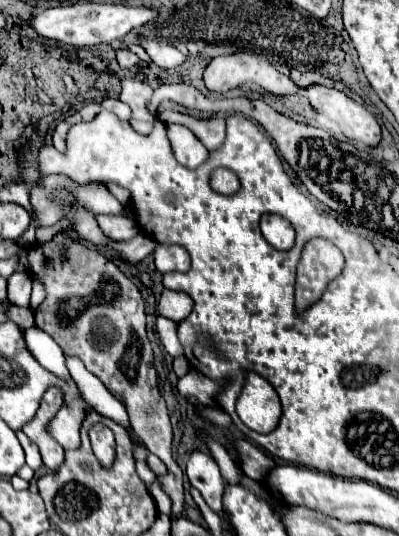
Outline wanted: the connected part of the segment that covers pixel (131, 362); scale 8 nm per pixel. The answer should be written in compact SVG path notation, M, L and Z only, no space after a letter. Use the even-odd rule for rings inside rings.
M66 232L54 234L54 238L44 244L34 244L28 250L28 264L30 274L36 280L40 280L46 288L46 300L38 306L38 312L34 312L36 326L48 332L66 356L80 358L84 366L92 374L96 374L104 382L104 386L126 406L130 424L136 430L136 434L140 434L148 452L156 454L168 468L168 472L164 476L158 476L156 480L172 500L172 518L178 518L184 506L184 472L172 456L172 424L168 418L168 408L158 392L158 378L152 366L152 346L146 338L144 302L138 286L110 258L102 256L98 250L90 250L84 240L72 238Z

